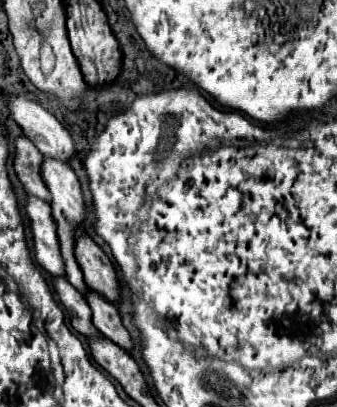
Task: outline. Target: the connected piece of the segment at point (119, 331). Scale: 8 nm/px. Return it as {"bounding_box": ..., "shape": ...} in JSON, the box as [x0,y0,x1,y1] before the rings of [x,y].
{"bounding_box":[87,290,133,352],"shape":[[[93,290],[87,294],[87,302],[93,310],[95,328],[99,328],[109,340],[119,344],[119,348],[123,348],[125,352],[131,352],[133,340],[131,340],[131,334],[127,332],[127,328],[121,324],[121,316],[119,316],[117,308]]]}

